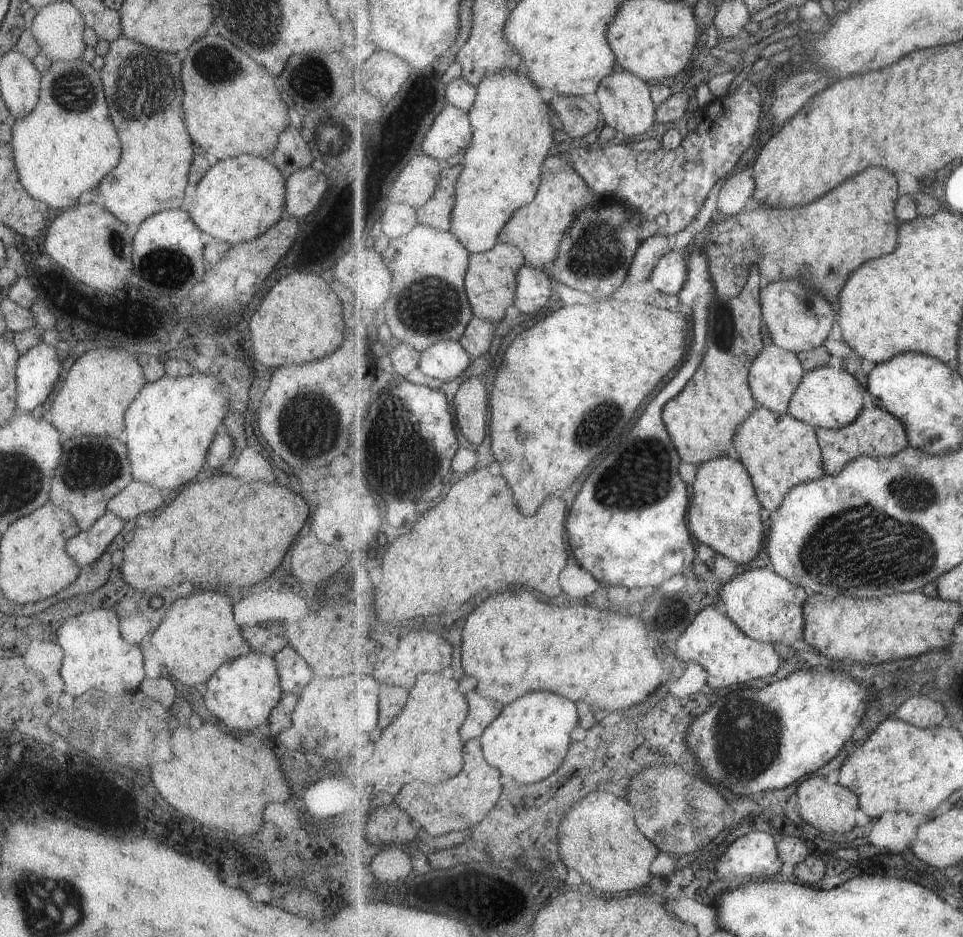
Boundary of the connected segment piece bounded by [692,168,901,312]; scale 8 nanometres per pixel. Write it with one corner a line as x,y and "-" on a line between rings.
869,168
809,206
778,209
752,203
739,215
712,222
692,246
700,247
708,256
721,298
737,297
745,288
751,267
757,265
761,276
771,283
810,273
809,286
821,292
838,312
838,296
847,278
863,262
897,250
899,224
895,212
900,195
895,174
883,168

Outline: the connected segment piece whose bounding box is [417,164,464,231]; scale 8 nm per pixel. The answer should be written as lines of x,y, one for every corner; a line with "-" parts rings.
444,165
436,193
417,209
419,223
432,226
438,231
449,231
452,227
452,212
456,203
456,184
463,165

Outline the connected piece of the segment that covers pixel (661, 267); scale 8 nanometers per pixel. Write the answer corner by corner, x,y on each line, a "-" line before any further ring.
675,250
665,253
650,275
655,290
668,295
678,295
681,292
688,280
689,262
685,260
683,263
683,258
684,256

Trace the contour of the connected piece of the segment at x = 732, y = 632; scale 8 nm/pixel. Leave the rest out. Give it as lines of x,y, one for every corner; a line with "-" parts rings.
713,606
699,612
675,643
675,656
687,663
702,664
709,673
708,686
711,684
715,688
765,678
769,674
775,674
782,662
773,644
751,638
728,614
721,614

